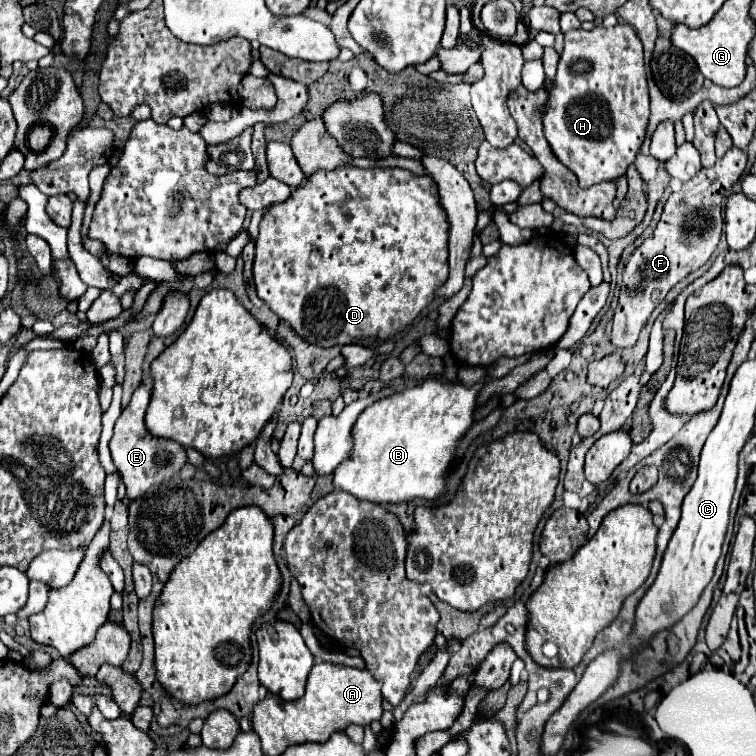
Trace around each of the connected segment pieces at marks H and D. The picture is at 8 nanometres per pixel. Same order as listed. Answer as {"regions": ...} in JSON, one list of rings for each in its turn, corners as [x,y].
{"regions":[[[[617,24],[613,28],[595,26],[589,32],[583,28],[569,30],[565,34],[565,48],[557,64],[555,80],[547,92],[547,106],[541,110],[547,142],[557,160],[577,176],[581,188],[621,178],[635,162],[649,124],[649,90],[643,66],[643,46],[635,30],[629,24]]],[[[337,168],[337,170],[317,170],[305,184],[295,188],[291,196],[281,202],[273,204],[259,224],[259,236],[257,236],[257,250],[255,250],[255,262],[253,262],[253,280],[257,294],[267,306],[309,344],[331,348],[331,346],[343,346],[357,338],[377,336],[381,340],[387,340],[401,328],[405,328],[435,296],[435,288],[447,280],[447,218],[443,208],[439,206],[439,196],[435,190],[435,180],[431,176],[417,176],[411,170],[403,168]]]]}

